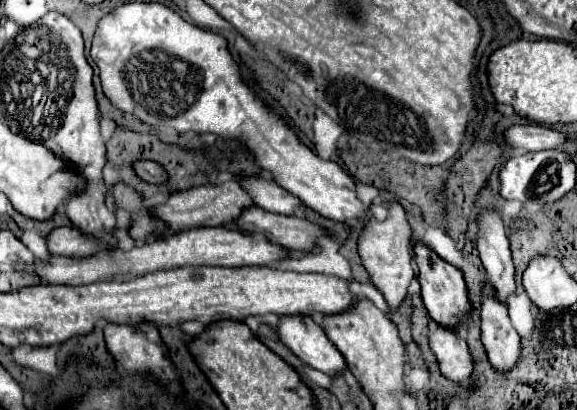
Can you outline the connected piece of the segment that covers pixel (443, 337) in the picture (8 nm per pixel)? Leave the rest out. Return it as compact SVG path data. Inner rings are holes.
M433 321L429 323L429 329L433 329L429 345L437 357L441 375L457 385L467 385L473 375L473 359L467 343L457 335L457 331L447 331Z

